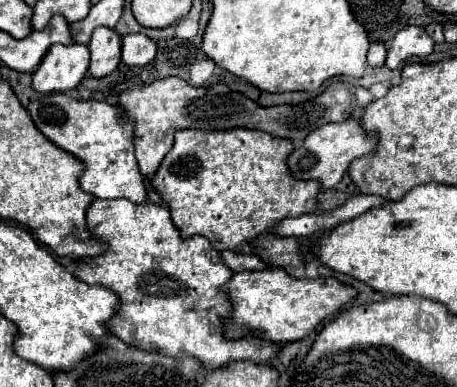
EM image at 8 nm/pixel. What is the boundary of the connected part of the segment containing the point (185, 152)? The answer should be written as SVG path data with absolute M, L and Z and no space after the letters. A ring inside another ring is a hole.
M231 129L175 133L175 145L153 177L153 187L169 205L181 237L203 235L217 251L255 253L253 241L287 217L313 215L321 181L299 181L289 173L287 157L295 145L269 133Z

